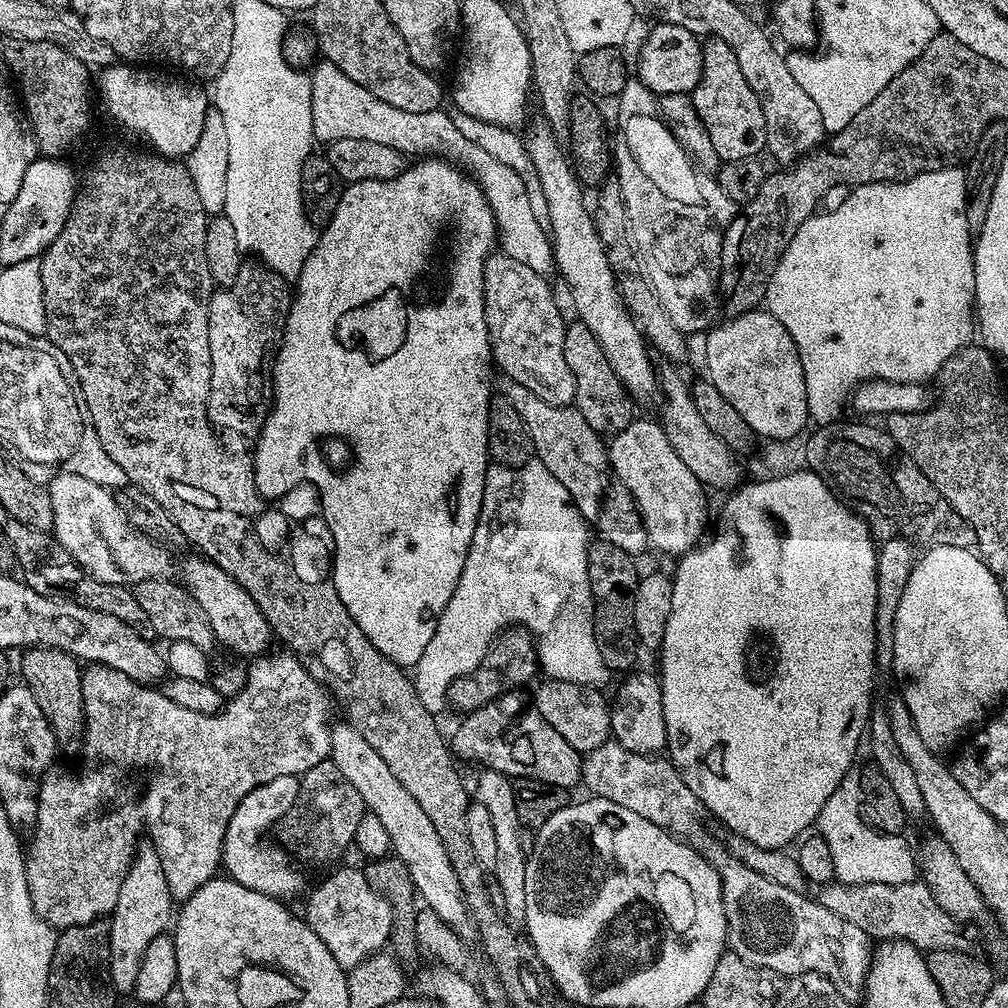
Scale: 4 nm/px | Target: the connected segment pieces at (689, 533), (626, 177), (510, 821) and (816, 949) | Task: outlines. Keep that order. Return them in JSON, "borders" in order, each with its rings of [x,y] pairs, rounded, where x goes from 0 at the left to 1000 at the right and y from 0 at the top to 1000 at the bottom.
{"borders":[[[[628,416],[621,427],[610,430],[602,438],[601,445],[602,463],[627,492],[635,518],[643,531],[644,541],[651,548],[674,554],[699,535],[698,523],[702,520],[699,481],[688,474],[688,469],[682,464],[681,458],[677,458],[677,454],[669,450],[669,444],[665,442],[654,419],[650,416]]],[[[624,77],[614,93],[613,102],[619,114],[613,119],[613,146],[609,151],[609,171],[615,181],[617,196],[621,200],[621,212],[639,263],[639,273],[653,292],[653,300],[665,312],[665,319],[680,331],[701,330],[711,320],[710,306],[715,305],[714,257],[718,229],[731,213],[731,203],[708,184],[708,194],[698,200],[677,200],[663,194],[647,175],[637,175],[631,167],[627,143],[623,141],[623,123],[628,109],[647,109],[652,106],[653,96],[634,77]]],[[[473,761],[472,766],[463,767],[464,789],[471,797],[486,804],[490,815],[490,827],[494,838],[494,855],[490,868],[494,879],[498,879],[498,891],[502,891],[502,907],[509,915],[519,915],[522,911],[522,837],[516,834],[518,822],[514,815],[514,800],[510,800],[510,778],[505,771],[491,766],[489,762]]],[[[604,736],[593,740],[593,744],[582,747],[577,754],[577,778],[584,782],[587,790],[592,790],[605,796],[613,796],[613,800],[621,800],[621,804],[629,804],[629,808],[637,808],[645,815],[649,815],[660,825],[667,826],[672,833],[684,837],[691,849],[699,849],[714,868],[716,879],[716,895],[720,903],[722,916],[721,939],[736,950],[740,956],[747,956],[769,964],[775,970],[795,968],[801,964],[815,966],[842,994],[849,994],[856,989],[857,975],[861,969],[861,960],[865,956],[867,943],[866,934],[847,915],[839,915],[839,911],[831,911],[831,907],[823,907],[819,899],[815,899],[809,891],[803,891],[798,885],[780,883],[780,879],[772,879],[772,875],[764,875],[756,871],[756,867],[748,867],[732,851],[728,851],[717,836],[714,837],[698,822],[699,811],[696,809],[696,799],[688,784],[681,780],[677,768],[666,753],[654,749],[638,750],[621,744],[621,740]]]]}

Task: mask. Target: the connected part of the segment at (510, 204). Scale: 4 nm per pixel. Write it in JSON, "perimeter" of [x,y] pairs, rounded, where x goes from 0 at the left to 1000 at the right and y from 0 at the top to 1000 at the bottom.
{"perimeter":[[[324,62],[314,63],[309,68],[308,78],[313,85],[325,83],[325,99],[329,102],[329,139],[359,137],[363,141],[379,141],[379,145],[387,145],[402,153],[417,151],[413,153],[439,157],[455,165],[472,180],[484,198],[492,217],[495,249],[510,256],[510,260],[518,260],[518,264],[530,268],[530,272],[541,276],[553,273],[548,241],[541,225],[536,223],[534,216],[530,216],[530,207],[526,204],[526,196],[522,196],[522,185],[518,177],[514,177],[506,165],[494,161],[494,157],[489,157],[482,149],[470,145],[466,137],[461,137],[454,125],[450,125],[443,110],[440,112],[440,109],[432,107],[419,113],[407,113],[407,109],[395,109],[379,101],[379,97],[367,93],[367,89],[355,85],[355,81],[343,77],[339,69]]]}

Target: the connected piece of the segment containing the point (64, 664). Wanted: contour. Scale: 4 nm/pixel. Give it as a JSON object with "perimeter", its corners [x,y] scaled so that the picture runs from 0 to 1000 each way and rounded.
{"perimeter":[[[29,643],[20,655],[23,678],[34,688],[38,700],[46,708],[48,718],[56,729],[57,739],[71,738],[83,729],[83,697],[81,696],[80,656],[61,643]]]}

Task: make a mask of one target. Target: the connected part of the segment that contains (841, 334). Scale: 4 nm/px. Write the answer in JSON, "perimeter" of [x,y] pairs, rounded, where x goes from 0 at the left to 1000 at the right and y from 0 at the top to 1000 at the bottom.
{"perimeter":[[[955,166],[936,167],[926,171],[916,171],[904,175],[902,179],[882,181],[880,183],[851,183],[842,189],[839,200],[831,208],[817,210],[813,216],[802,218],[784,236],[784,244],[776,252],[768,272],[764,276],[760,308],[788,335],[788,343],[796,359],[796,371],[800,375],[800,399],[805,420],[810,423],[820,423],[830,416],[836,407],[838,398],[844,394],[847,386],[859,377],[882,377],[900,381],[917,381],[939,362],[940,356],[960,344],[966,337],[966,307],[968,304],[968,285],[966,284],[966,234],[960,231],[960,192],[962,179],[956,176]]]}

